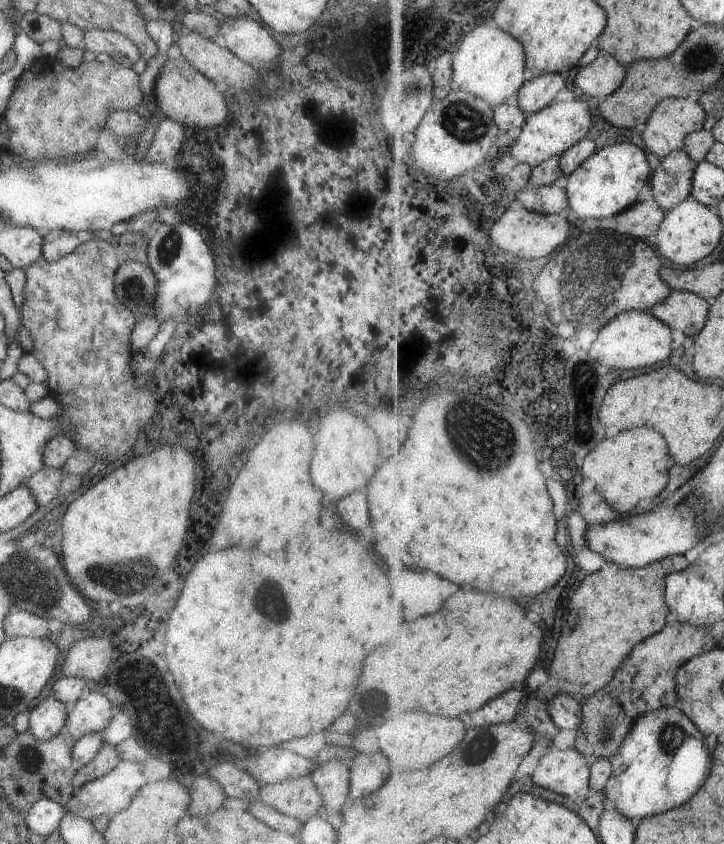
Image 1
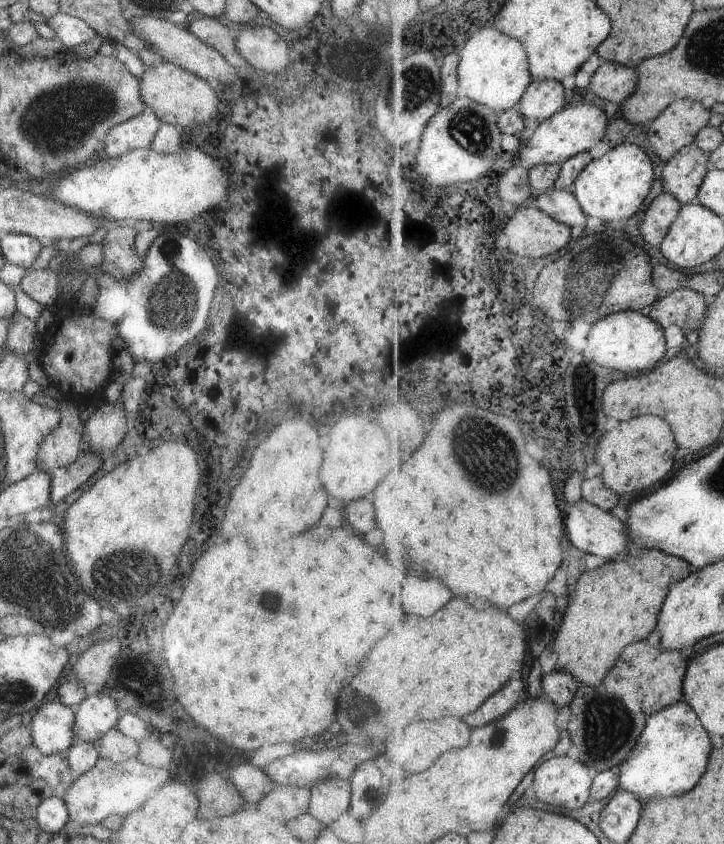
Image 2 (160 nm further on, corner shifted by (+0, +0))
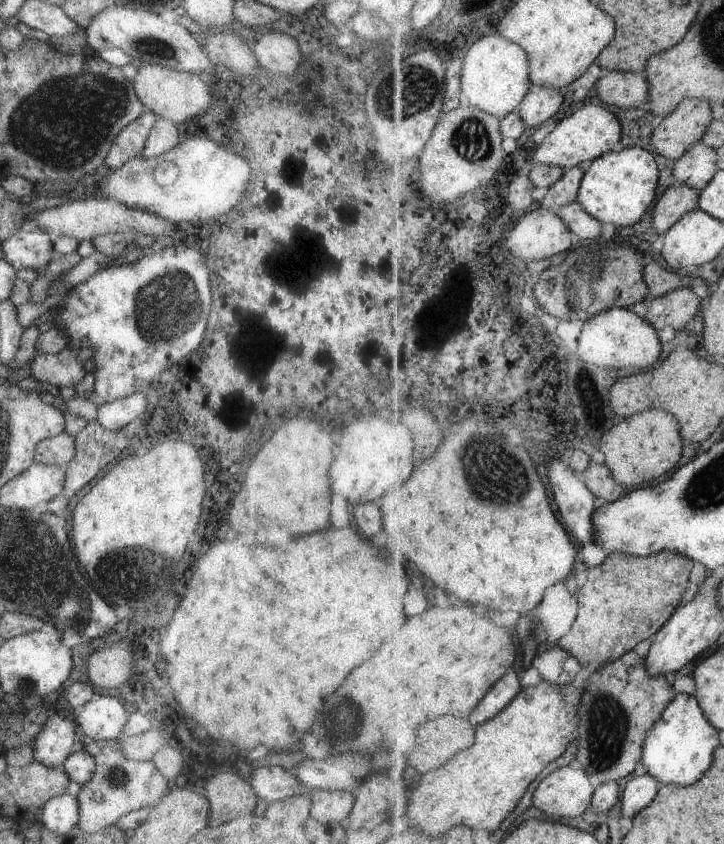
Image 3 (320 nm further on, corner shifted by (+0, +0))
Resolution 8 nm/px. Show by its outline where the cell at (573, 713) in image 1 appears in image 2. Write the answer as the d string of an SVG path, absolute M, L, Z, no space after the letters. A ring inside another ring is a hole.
M555 666L542 678L544 694L549 697L559 708L570 706L579 690L578 678L566 668Z

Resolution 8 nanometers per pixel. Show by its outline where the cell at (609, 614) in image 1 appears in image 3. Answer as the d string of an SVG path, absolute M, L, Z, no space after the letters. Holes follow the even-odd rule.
M662 551L649 557L609 553L601 565L581 578L577 621L557 644L573 654L584 668L589 664L601 668L607 662L620 660L669 622L689 586L693 566L695 561L679 552Z

